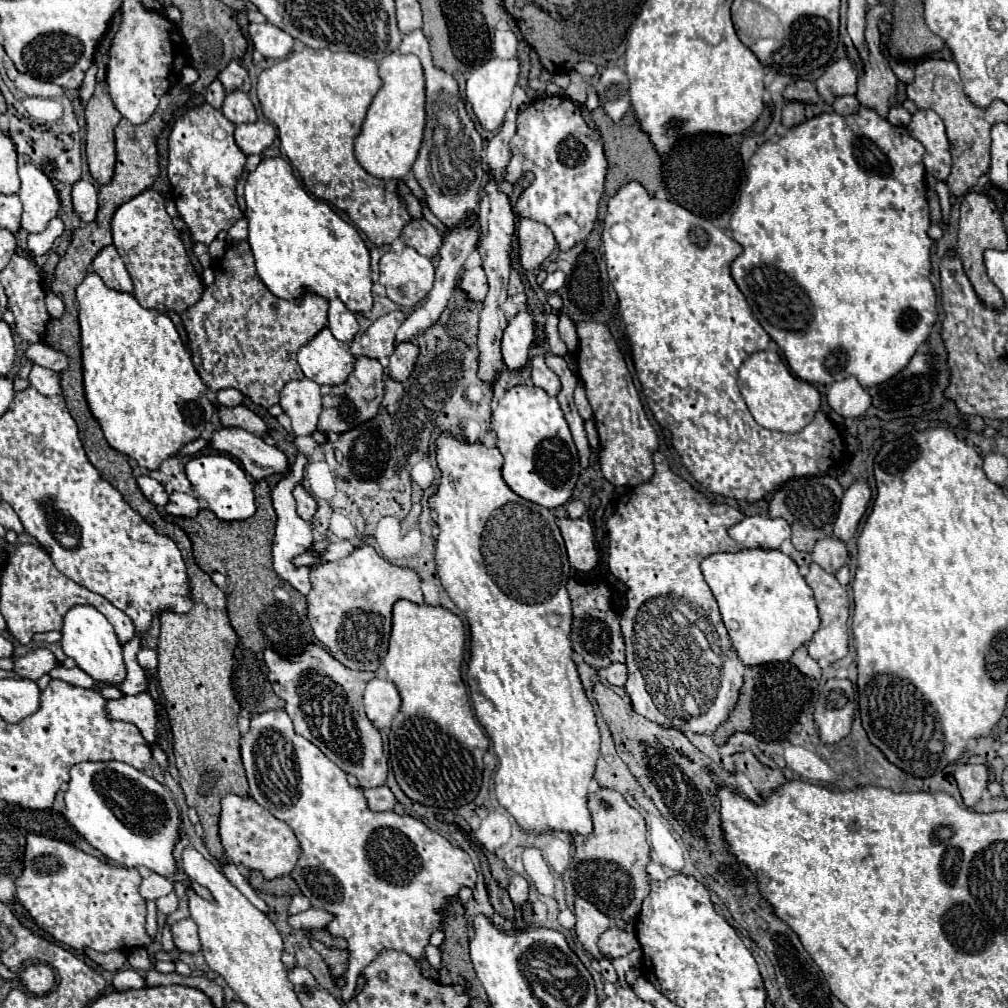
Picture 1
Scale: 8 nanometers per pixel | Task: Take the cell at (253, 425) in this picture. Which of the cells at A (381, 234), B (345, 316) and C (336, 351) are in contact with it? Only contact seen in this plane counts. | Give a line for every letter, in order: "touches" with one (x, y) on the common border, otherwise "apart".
A: apart
B: apart
C: apart

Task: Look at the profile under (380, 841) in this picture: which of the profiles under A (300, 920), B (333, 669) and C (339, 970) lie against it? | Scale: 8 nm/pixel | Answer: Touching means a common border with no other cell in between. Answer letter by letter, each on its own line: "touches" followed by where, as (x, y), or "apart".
A: touches (324, 911)
B: touches (313, 743)
C: touches (347, 963)

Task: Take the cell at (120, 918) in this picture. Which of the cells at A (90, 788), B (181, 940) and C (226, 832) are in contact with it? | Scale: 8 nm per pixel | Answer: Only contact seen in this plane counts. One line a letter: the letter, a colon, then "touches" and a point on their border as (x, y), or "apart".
A: touches (125, 866)
B: apart
C: apart

